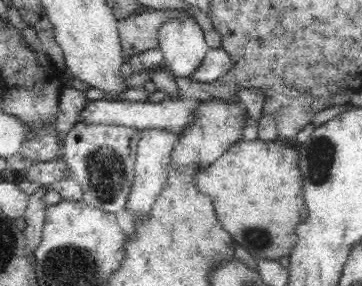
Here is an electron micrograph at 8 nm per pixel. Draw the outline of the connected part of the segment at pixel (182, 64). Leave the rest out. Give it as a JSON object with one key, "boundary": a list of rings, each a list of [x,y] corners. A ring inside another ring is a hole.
{"boundary":[[[172,18],[159,27],[159,48],[164,55],[162,66],[174,77],[191,77],[200,68],[210,47],[204,40],[201,25],[195,18]]]}

